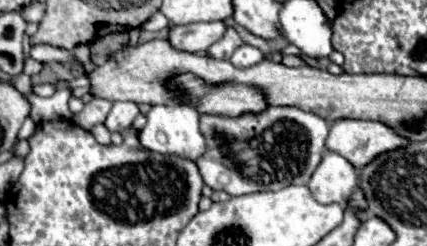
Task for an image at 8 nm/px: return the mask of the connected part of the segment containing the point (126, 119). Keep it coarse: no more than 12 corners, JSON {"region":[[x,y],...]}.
{"region":[[113,102],[105,120],[109,132],[131,126],[139,108],[135,102]]}

